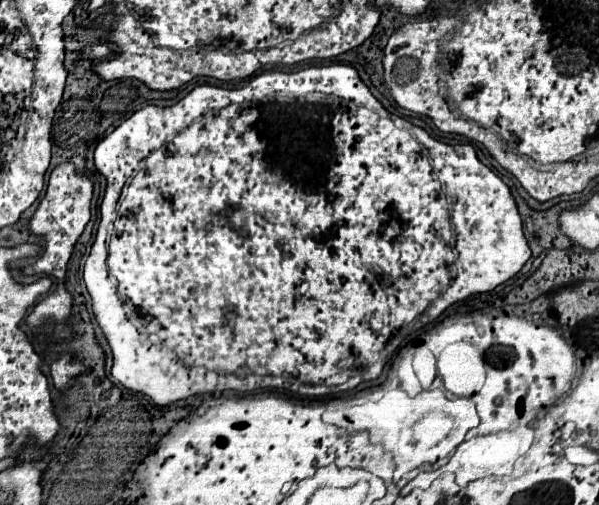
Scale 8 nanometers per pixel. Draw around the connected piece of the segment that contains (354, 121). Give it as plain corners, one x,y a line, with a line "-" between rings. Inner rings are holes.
329,63
329,64
327,64
327,65
322,65
322,64
319,64
319,65
311,65
311,66
309,66
309,67
307,67
307,69
301,69
301,71
291,71
291,73
285,73
285,71
267,71
267,73
261,73
261,75
257,75
257,77
253,77
253,79
251,79
251,83
249,83
249,85
247,85
247,87
243,87
243,89
223,89
223,87
217,87
217,85
199,85
199,87
195,87
195,89
193,89
193,91
189,91
189,93
187,93
187,95
185,95
185,97
183,97
183,99
181,99
181,101
177,101
177,103
175,103
175,105
171,105
171,107
157,107
157,105
147,105
147,107
143,107
143,109
139,109
139,111
135,111
135,113
133,113
133,115
131,115
131,117
129,117
129,119
125,119
125,121
123,121
123,123
121,123
121,125
119,125
119,127
117,127
117,129
115,129
115,131
113,131
113,133
111,133
111,135
107,135
107,137
105,137
105,139
103,139
103,141
101,141
101,143
99,143
99,145
97,145
97,149
95,149
95,169
97,169
97,171
99,171
99,173
101,173
101,175
103,175
103,177
105,177
105,179
107,179
107,189
105,189
105,197
103,197
103,203
101,203
101,225
99,225
99,231
97,231
97,239
95,239
95,243
93,243
93,247
91,247
91,253
89,253
89,255
88,255
88,257
87,257
87,263
85,263
85,269
83,269
83,271
85,271
85,285
87,285
87,291
89,291
89,295
91,295
91,299
93,299
93,313
95,313
95,319
97,319
97,323
99,323
99,327
101,327
101,329
103,329
103,335
105,335
105,339
107,339
107,343
109,343
109,347
111,347
111,353
113,353
113,367
111,367
111,377
113,377
113,379
115,379
115,381
117,381
117,383
121,383
121,385
123,385
123,387
125,387
125,389
131,389
131,391
139,391
139,393
145,393
145,395
149,395
149,397
151,397
151,399
153,399
153,401
155,401
155,405
161,405
161,407
163,407
163,405
169,405
169,403
175,403
175,401
181,401
181,399
187,399
187,397
193,397
193,395
203,395
203,393
211,393
211,391
225,391
225,389
235,389
235,391
241,391
241,393
247,393
247,391
255,391
255,389
267,389
267,387
275,387
275,389
289,389
289,391
293,391
293,393
299,393
299,395
305,395
305,393
301,393
301,391
299,391
299,387
301,387
301,385
303,385
303,383
311,383
311,385
313,385
313,395
321,395
321,391
325,391
325,389
329,389
329,393
339,393
339,391
349,391
349,390
352,390
352,389
354,389
354,388
356,388
356,387
357,387
357,386
358,386
358,385
359,385
359,384
360,384
360,383
361,383
361,382
367,382
367,381
372,381
372,380
374,380
374,379
377,379
377,378
378,378
378,377
379,377
379,376
380,376
380,375
381,375
381,373
382,373
382,371
383,371
383,368
384,368
384,367
385,367
385,363
387,363
387,362
389,362
389,361
390,361
390,360
391,360
391,358
392,358
392,357
393,357
393,356
394,356
394,354
395,354
395,353
396,353
396,352
395,352
395,350
398,350
398,349
399,349
399,347
400,347
400,343
401,343
401,342
402,342
402,341
403,341
403,339
404,339
404,338
405,338
405,337
407,337
407,336
409,336
409,335
410,335
410,334
411,334
411,333
413,333
413,332
415,332
415,331
419,331
419,329
423,329
423,327
425,327
425,325
427,325
427,323
431,323
431,321
433,321
433,319
437,319
437,315
441,315
441,313
443,313
443,311
445,311
445,309
447,309
447,307
449,307
449,305
453,305
453,303
457,303
457,301
461,301
461,299
465,299
465,297
469,297
469,295
475,295
475,293
484,293
484,292
488,292
488,291
491,291
491,289
495,289
495,287
497,287
497,285
501,285
501,283
505,283
505,281
507,281
507,279
511,279
511,275
515,275
515,273
519,273
519,271
521,271
521,267
523,267
523,265
525,265
525,263
527,263
527,259
529,259
529,257
531,257
531,249
529,249
529,245
527,245
527,241
525,241
525,235
523,235
523,229
521,229
521,215
519,215
519,211
517,211
517,203
515,203
515,199
513,199
513,195
511,195
511,189
509,189
509,187
507,187
507,185
505,185
505,183
503,183
503,181
501,181
501,177
499,177
499,175
495,175
495,173
493,173
493,171
491,171
491,169
489,169
489,167
487,167
487,165
483,165
483,163
481,163
481,161
479,161
479,159
477,159
477,153
475,153
475,149
473,149
473,147
471,147
471,145
469,145
469,143
457,143
457,145
449,145
449,143
443,143
443,141
437,141
437,139
433,139
433,137
431,137
431,135
429,135
429,133
427,133
427,131
425,131
425,129
421,129
421,127
417,127
417,126
415,126
415,125
413,125
413,123
412,123
412,122
411,122
411,121
410,121
410,120
409,120
409,119
407,119
407,118
405,118
405,117
402,117
402,116
399,116
399,115
397,115
397,114
393,114
393,113
390,113
390,112
389,112
389,111
387,111
387,109
385,109
385,107
383,107
383,105
381,105
381,103
379,103
379,101
377,101
377,99
375,99
375,97
373,97
373,93
371,93
371,89
369,89
369,87
367,87
367,85
365,85
365,83
363,83
363,79
361,79
361,77
359,77
359,71
357,71
357,69
355,69
355,67
351,67
351,65
342,65
342,64
340,64
340,63
335,63
335,65
334,65
334,64
333,64
333,63
-
257,141
261,141
261,165
265,165
265,169
263,169
263,173
261,173
261,165
257,165
-
143,159
145,159
145,165
143,165
143,171
145,171
145,173
143,173
143,177
139,177
139,175
141,175
141,173
137,173
137,177
133,177
133,181
129,181
129,183
125,183
125,181
127,181
127,177
129,177
129,175
131,175
131,173
133,173
133,171
135,171
135,169
137,169
137,167
139,167
139,163
141,163
141,161
143,161
-
117,197
119,197
119,201
121,201
121,203
125,203
125,213
115,213
115,211
117,211

